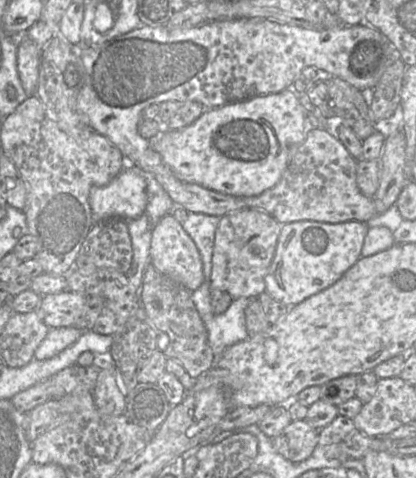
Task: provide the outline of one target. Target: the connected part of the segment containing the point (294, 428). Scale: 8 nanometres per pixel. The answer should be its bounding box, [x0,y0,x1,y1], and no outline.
[271,419,319,462]

